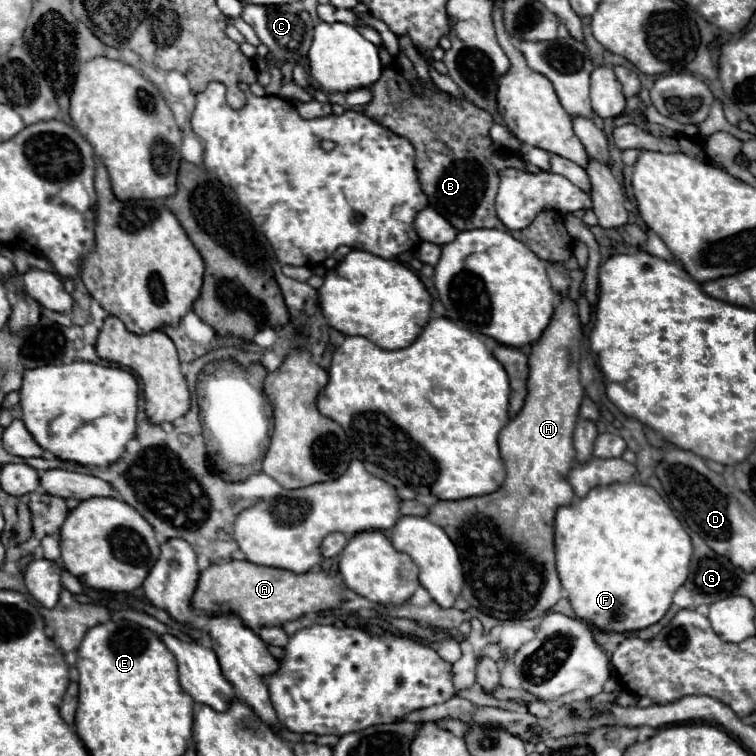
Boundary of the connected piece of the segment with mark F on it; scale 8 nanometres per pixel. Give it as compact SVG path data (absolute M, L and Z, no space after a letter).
M626 482L592 488L580 502L558 508L554 518L554 552L556 570L574 614L598 630L630 634L656 624L668 612L674 592L688 576L692 542L654 488Z

